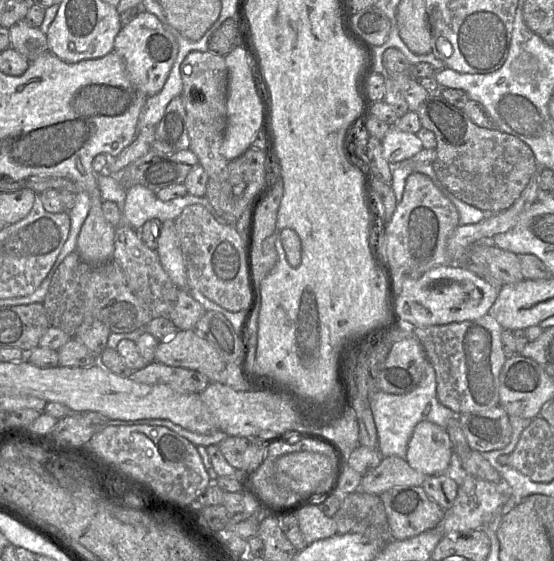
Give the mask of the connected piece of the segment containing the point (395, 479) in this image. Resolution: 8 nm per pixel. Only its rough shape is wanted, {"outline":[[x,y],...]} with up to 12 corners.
{"outline":[[383,457],[355,492],[380,495],[397,486],[422,486],[428,476],[405,459]]}

